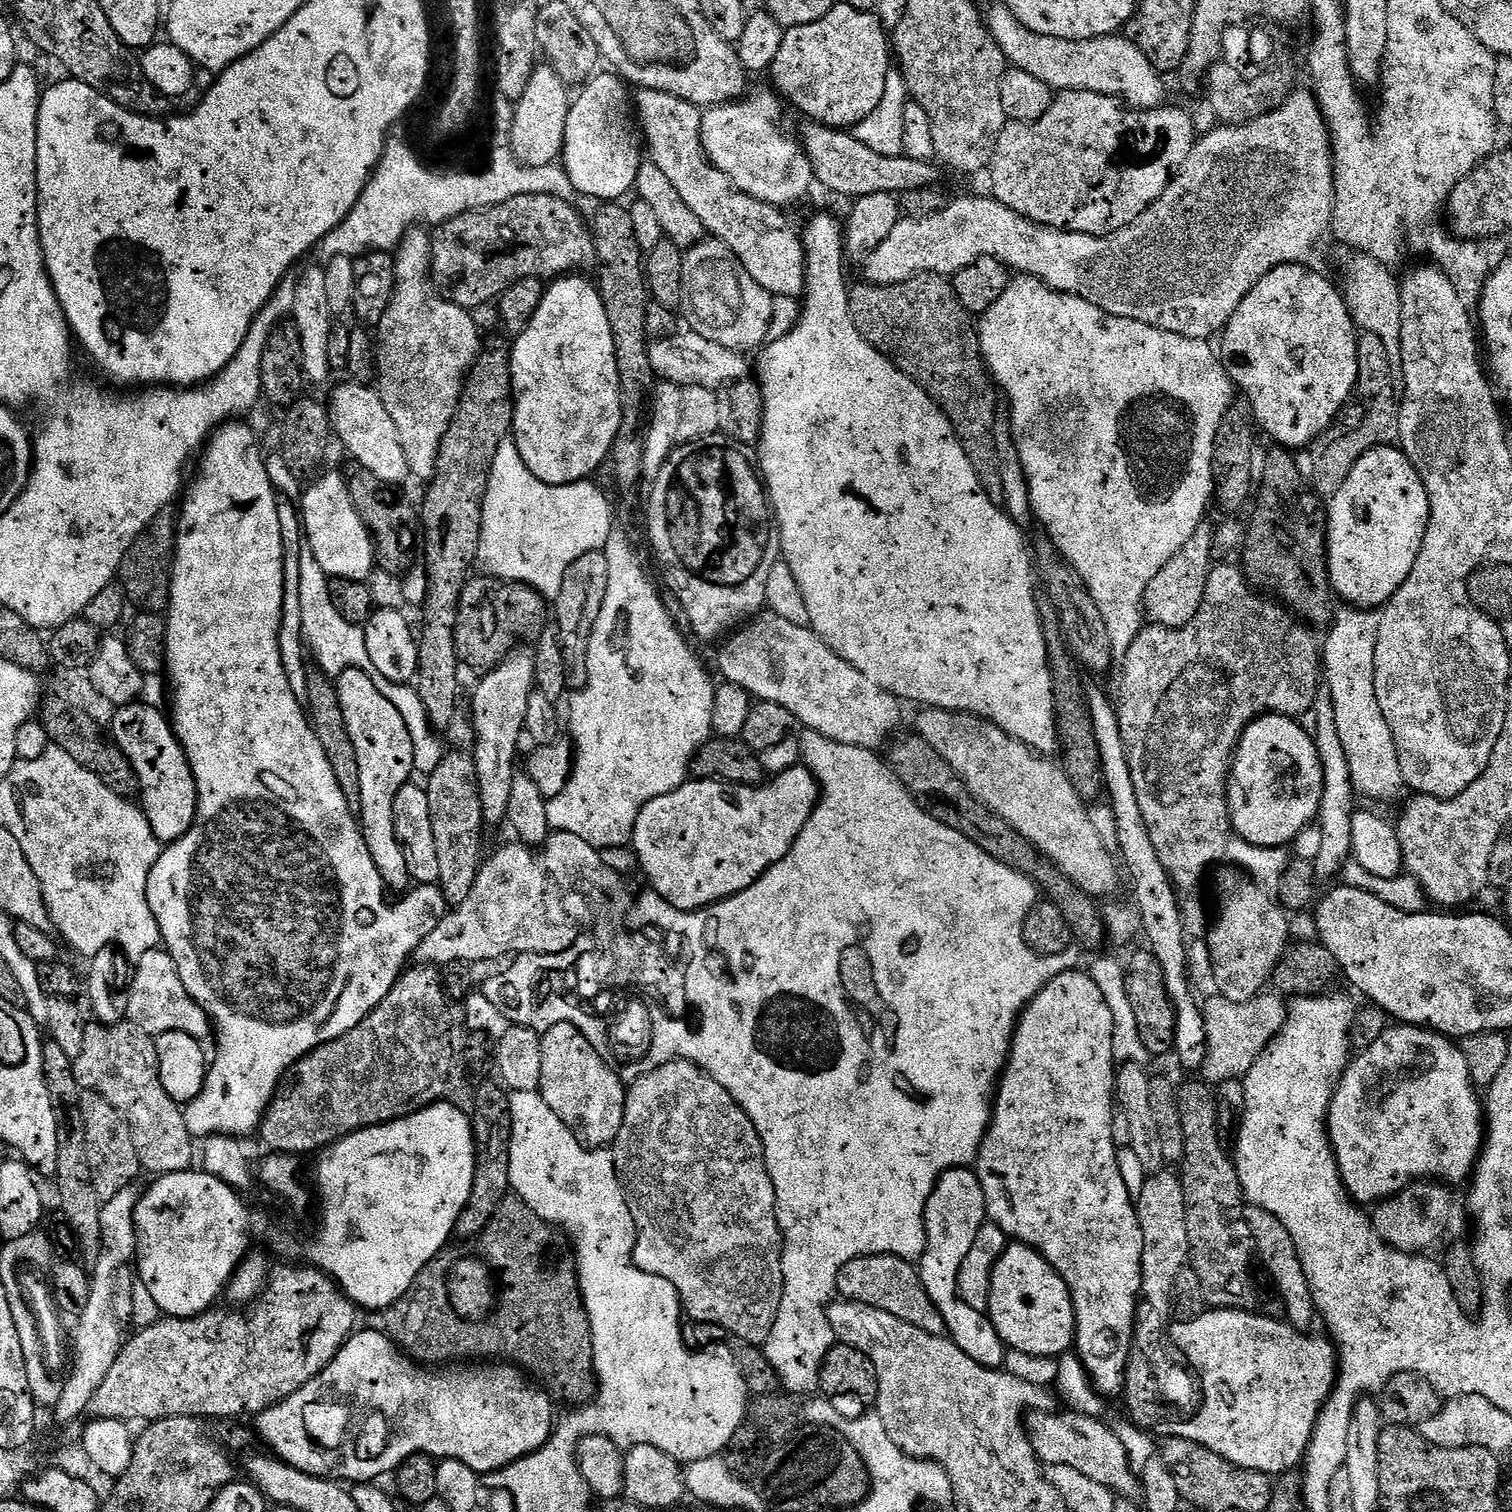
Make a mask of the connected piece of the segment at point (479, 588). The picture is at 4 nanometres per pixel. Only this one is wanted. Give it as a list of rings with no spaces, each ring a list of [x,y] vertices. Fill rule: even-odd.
[[[487,574],[478,576],[469,579],[460,599],[460,613],[456,623],[456,655],[467,667],[469,664],[485,673],[512,655],[518,642],[535,641],[546,627],[544,619],[547,616],[549,619],[550,608],[544,597],[526,584],[498,580]]]

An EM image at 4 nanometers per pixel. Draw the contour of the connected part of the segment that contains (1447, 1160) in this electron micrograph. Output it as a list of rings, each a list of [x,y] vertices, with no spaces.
[[[1389,1026],[1385,1028],[1382,1038],[1374,1042],[1374,1046],[1363,1049],[1360,1056],[1351,1061],[1344,1076],[1340,1080],[1336,1092],[1332,1095],[1332,1101],[1328,1107],[1328,1141],[1332,1143],[1332,1151],[1336,1153],[1336,1165],[1340,1168],[1340,1177],[1344,1180],[1344,1186],[1348,1189],[1348,1195],[1361,1206],[1379,1205],[1385,1200],[1393,1199],[1410,1187],[1411,1184],[1427,1181],[1435,1178],[1445,1185],[1460,1184],[1469,1179],[1475,1173],[1476,1166],[1484,1150],[1486,1143],[1486,1108],[1482,1103],[1481,1093],[1472,1082],[1470,1066],[1464,1057],[1463,1047],[1453,1042],[1449,1037],[1442,1036],[1427,1028],[1419,1026]]]

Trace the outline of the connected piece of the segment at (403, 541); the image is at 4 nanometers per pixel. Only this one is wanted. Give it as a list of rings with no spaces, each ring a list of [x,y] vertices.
[[[353,463],[352,469],[346,472],[348,489],[352,492],[352,500],[360,512],[362,522],[368,527],[374,541],[374,551],[379,567],[389,568],[392,572],[404,574],[413,567],[412,555],[418,552],[418,529],[422,524],[422,516],[416,508],[400,493],[401,489],[390,482],[382,482],[378,474],[370,474],[370,470],[361,464]]]

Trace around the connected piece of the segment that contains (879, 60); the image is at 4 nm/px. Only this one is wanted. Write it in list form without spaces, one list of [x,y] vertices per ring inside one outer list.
[[[850,2],[836,3],[834,10],[818,18],[818,22],[787,29],[770,69],[775,91],[789,105],[792,103],[798,111],[805,112],[809,121],[841,130],[855,129],[882,100],[890,67],[890,36],[884,31],[886,25],[875,11],[855,8]]]

